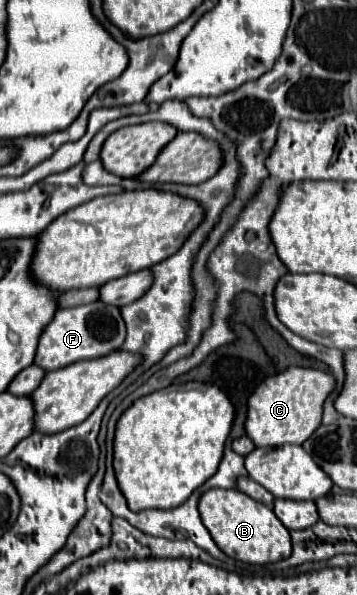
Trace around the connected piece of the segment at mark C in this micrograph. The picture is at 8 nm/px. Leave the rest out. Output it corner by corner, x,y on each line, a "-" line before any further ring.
288,368
276,376
266,378
248,400
246,434
258,448
304,444
322,424
324,402
336,388
332,374
314,368

